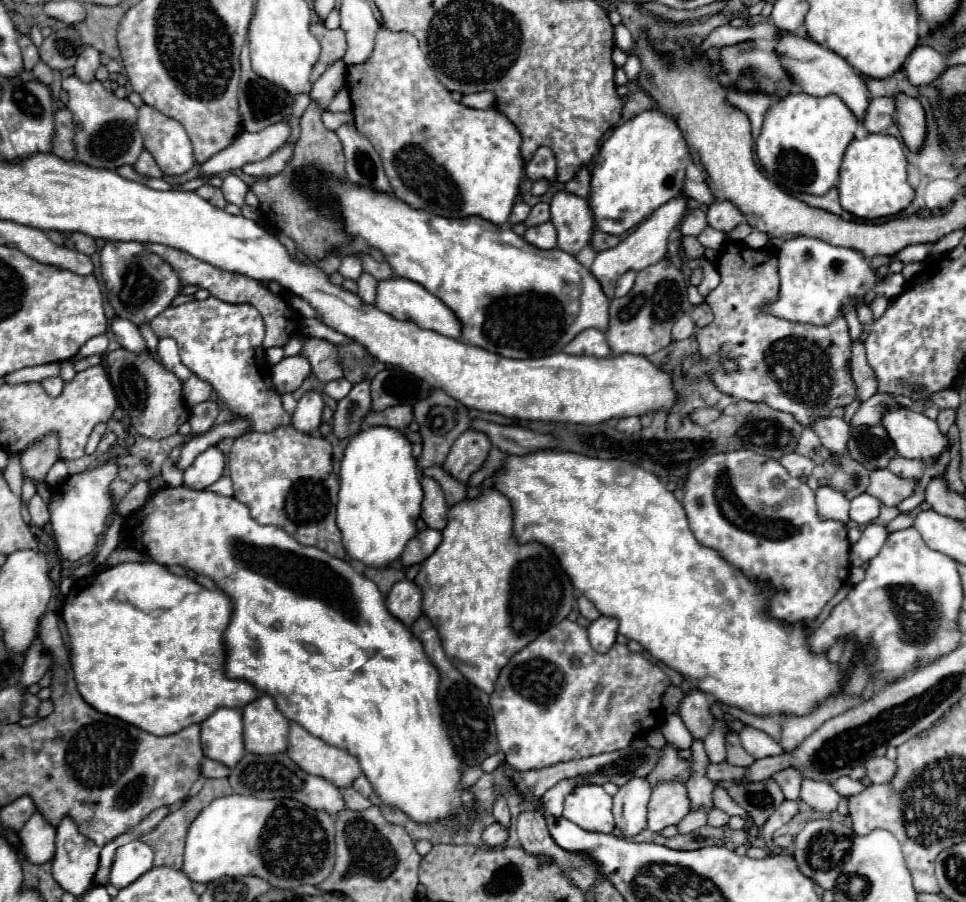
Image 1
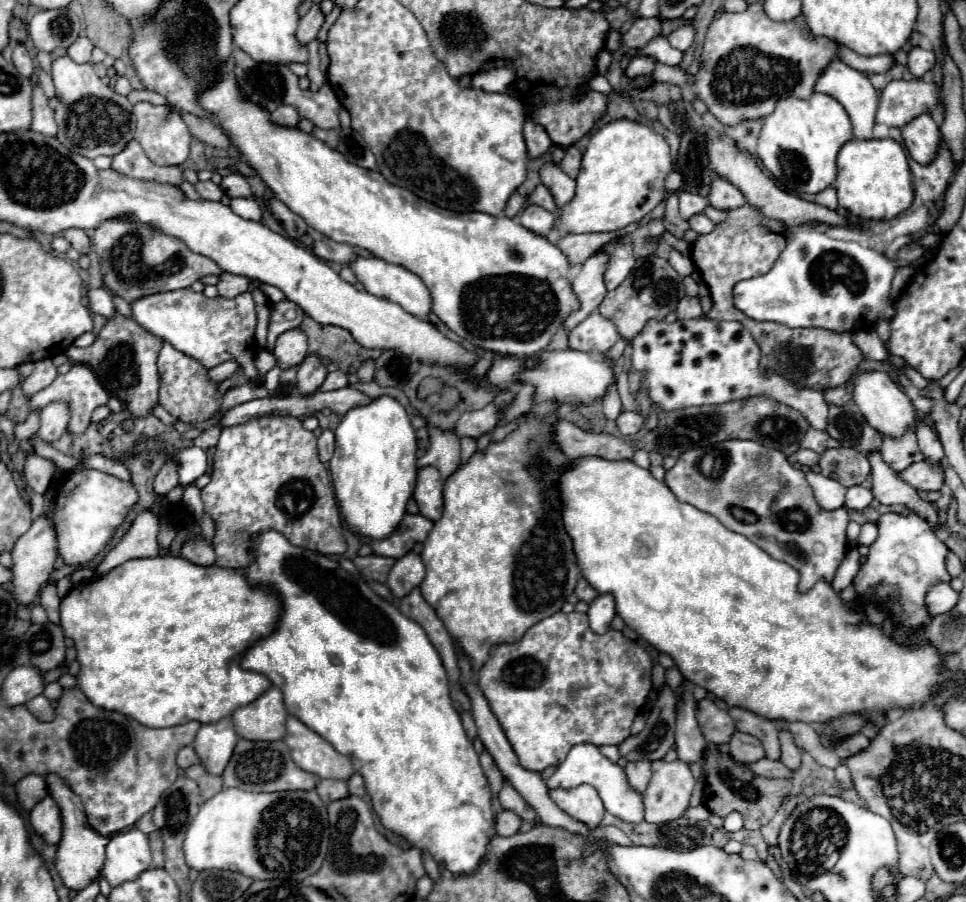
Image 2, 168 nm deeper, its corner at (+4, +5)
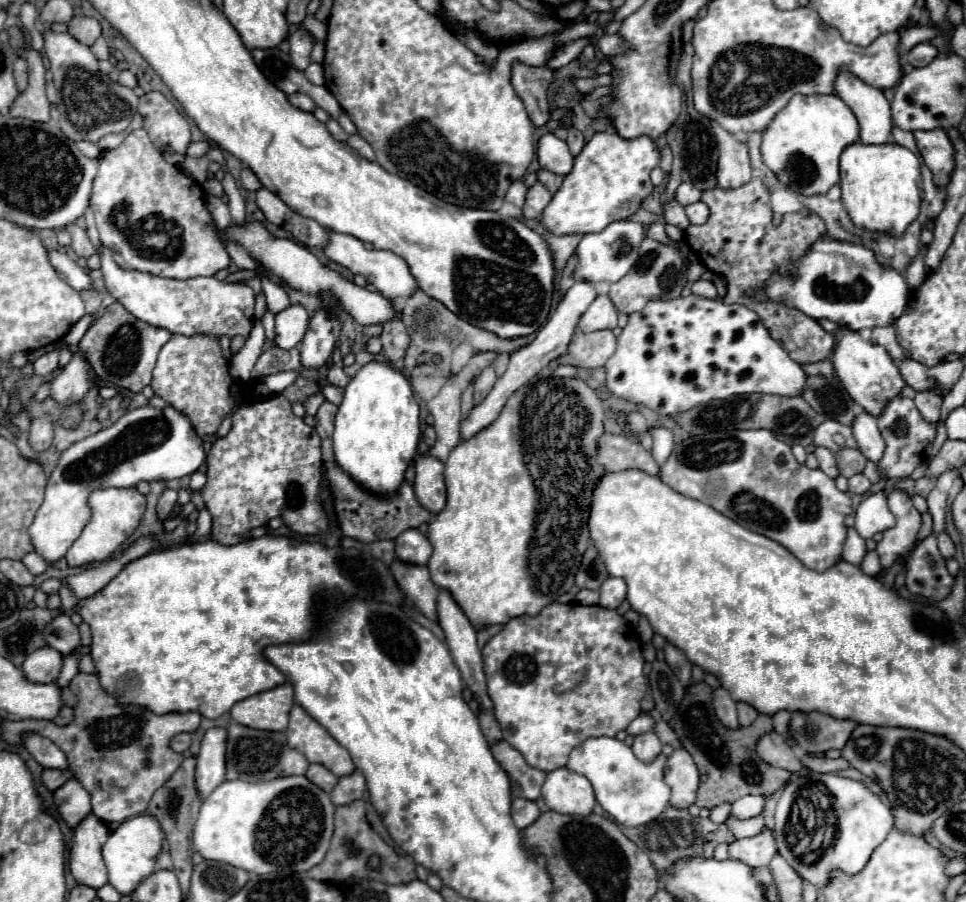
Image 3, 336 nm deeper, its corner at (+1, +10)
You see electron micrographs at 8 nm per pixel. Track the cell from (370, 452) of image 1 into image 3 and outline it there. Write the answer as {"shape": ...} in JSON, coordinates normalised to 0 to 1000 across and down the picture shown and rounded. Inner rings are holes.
{"shape":[[[401,401],[376,404],[361,421],[347,461],[345,499],[351,517],[386,545],[409,545],[430,508],[434,483],[434,450],[419,415]]]}

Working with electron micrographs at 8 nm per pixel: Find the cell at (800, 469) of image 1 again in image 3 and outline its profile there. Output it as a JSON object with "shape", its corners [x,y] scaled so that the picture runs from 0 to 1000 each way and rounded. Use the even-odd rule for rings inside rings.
{"shape":[[[846,497],[846,499],[844,499],[844,506],[846,506],[846,510],[848,510],[848,519],[850,519],[856,528],[860,528],[860,530],[866,530],[866,528],[869,528],[866,510],[864,510],[862,501],[858,501],[856,497]]]}

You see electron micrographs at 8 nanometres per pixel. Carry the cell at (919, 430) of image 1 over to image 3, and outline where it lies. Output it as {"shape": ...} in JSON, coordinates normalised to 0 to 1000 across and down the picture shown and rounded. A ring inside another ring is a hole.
{"shape":[[[869,359],[869,366],[862,370],[864,384],[862,384],[862,406],[864,406],[864,417],[871,421],[879,439],[898,457],[904,461],[910,461],[914,457],[914,448],[922,443],[922,439],[929,439],[933,430],[937,428],[935,419],[931,417],[929,406],[924,404],[922,395],[918,388],[902,377],[895,377],[887,366],[881,366],[875,359]]]}

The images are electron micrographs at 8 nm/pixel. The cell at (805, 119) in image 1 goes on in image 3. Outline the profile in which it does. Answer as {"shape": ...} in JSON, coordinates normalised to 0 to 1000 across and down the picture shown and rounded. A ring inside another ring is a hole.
{"shape":[[[842,104],[842,106],[821,106],[817,115],[802,129],[798,140],[790,146],[788,171],[792,184],[804,195],[806,202],[817,206],[821,213],[831,217],[854,215],[860,206],[869,202],[869,173],[871,169],[889,155],[889,137],[881,120],[864,104]]]}

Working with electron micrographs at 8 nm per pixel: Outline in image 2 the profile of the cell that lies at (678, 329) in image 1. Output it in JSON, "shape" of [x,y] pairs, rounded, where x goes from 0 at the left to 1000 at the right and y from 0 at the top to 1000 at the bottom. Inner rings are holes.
{"shape":[[[708,329],[708,331],[702,336],[700,349],[702,349],[702,354],[720,354],[720,351],[725,351],[725,349],[727,349],[725,334],[723,334],[720,329]]]}

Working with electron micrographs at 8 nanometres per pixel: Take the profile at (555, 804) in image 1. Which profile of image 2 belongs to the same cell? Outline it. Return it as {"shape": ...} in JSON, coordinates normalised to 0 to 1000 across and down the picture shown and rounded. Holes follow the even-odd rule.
{"shape":[[[600,824],[600,826],[594,826],[588,835],[588,839],[582,844],[582,848],[576,853],[576,857],[571,861],[565,864],[565,870],[567,875],[590,875],[590,873],[598,873],[602,868],[609,868],[613,870],[625,892],[627,892],[627,899],[634,901],[636,906],[640,908],[646,908],[646,910],[652,910],[652,912],[660,912],[667,908],[667,892],[665,892],[665,881],[654,877],[646,864],[646,855],[642,853],[642,848],[638,846],[631,846],[621,833],[619,828],[615,828],[613,824]]]}

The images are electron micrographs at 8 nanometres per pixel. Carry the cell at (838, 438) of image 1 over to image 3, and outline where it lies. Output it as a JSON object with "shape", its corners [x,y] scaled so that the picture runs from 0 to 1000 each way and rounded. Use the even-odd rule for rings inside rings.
{"shape":[[[722,326],[697,333],[672,333],[666,344],[655,346],[639,373],[639,388],[626,401],[628,432],[653,448],[666,448],[680,459],[703,459],[736,443],[751,443],[759,437],[806,437],[827,439],[831,435],[833,412],[819,399],[804,377],[798,375],[790,355],[769,337],[748,337],[746,330],[728,330]]]}

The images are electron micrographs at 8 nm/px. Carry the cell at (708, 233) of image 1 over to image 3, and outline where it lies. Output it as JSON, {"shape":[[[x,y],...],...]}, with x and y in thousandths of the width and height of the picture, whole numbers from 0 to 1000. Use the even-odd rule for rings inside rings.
{"shape":[[[719,224],[719,226],[709,228],[709,235],[711,235],[711,242],[715,244],[715,248],[730,248],[732,239],[734,239],[734,231],[728,224]]]}

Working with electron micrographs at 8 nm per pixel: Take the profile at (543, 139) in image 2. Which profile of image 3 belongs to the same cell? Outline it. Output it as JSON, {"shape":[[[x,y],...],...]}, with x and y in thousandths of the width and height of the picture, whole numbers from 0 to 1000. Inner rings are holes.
{"shape":[[[541,69],[529,71],[529,93],[541,111],[548,131],[554,140],[562,140],[568,133],[566,100],[572,91],[572,78],[566,73],[546,73]]]}

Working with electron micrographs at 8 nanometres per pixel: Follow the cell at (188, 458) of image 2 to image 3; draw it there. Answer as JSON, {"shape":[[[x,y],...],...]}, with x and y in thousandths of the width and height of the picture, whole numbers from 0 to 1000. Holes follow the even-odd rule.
{"shape":[[[146,450],[131,455],[113,475],[80,488],[63,501],[61,512],[49,532],[47,554],[30,585],[36,612],[51,625],[69,614],[71,605],[82,596],[84,588],[94,576],[94,561],[90,552],[96,543],[140,541],[144,534],[189,530],[200,525],[210,512],[210,490],[194,461],[185,455],[179,450]]]}

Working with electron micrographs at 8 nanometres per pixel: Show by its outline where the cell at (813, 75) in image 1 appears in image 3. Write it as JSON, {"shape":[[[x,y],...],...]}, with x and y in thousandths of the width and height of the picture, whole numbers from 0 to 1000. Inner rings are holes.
{"shape":[[[871,80],[864,89],[866,106],[883,122],[891,140],[891,157],[893,160],[918,160],[924,133],[920,111],[912,100],[893,93],[881,80]]]}

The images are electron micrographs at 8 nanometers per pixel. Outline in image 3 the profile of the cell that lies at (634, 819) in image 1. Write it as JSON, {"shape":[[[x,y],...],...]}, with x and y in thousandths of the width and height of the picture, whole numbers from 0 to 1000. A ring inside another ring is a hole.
{"shape":[[[672,809],[668,814],[657,816],[655,823],[655,834],[657,838],[661,838],[661,843],[676,843],[680,836],[684,836],[684,820],[678,814],[678,809]]]}

